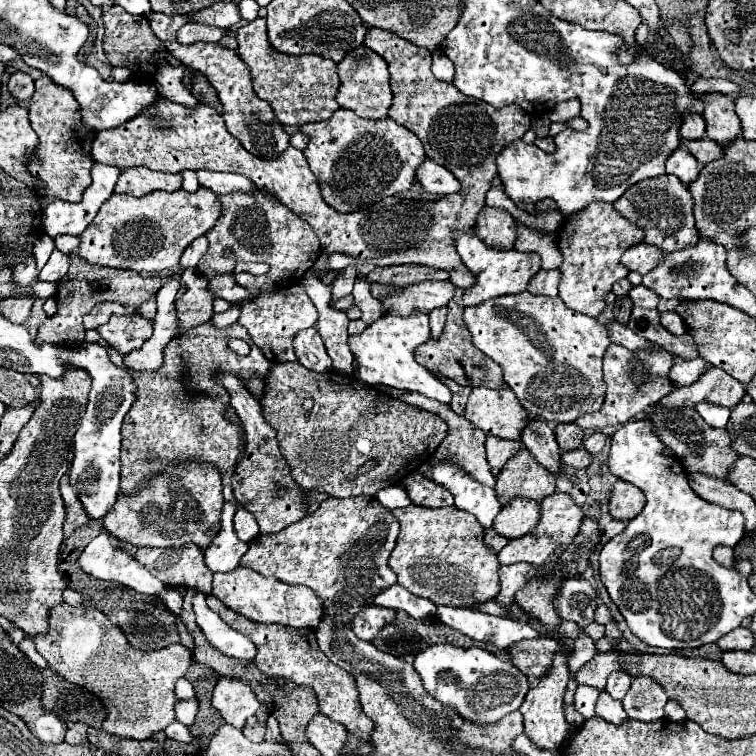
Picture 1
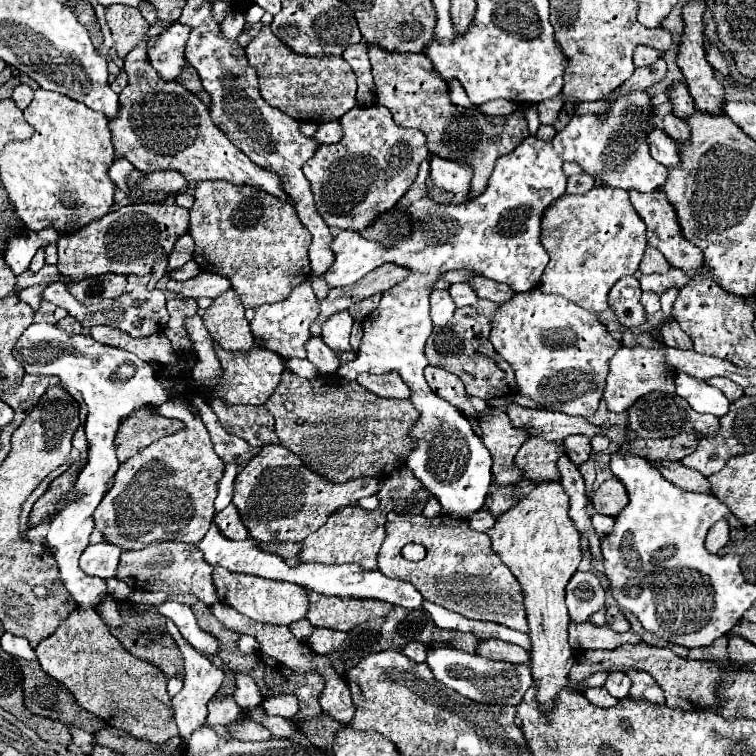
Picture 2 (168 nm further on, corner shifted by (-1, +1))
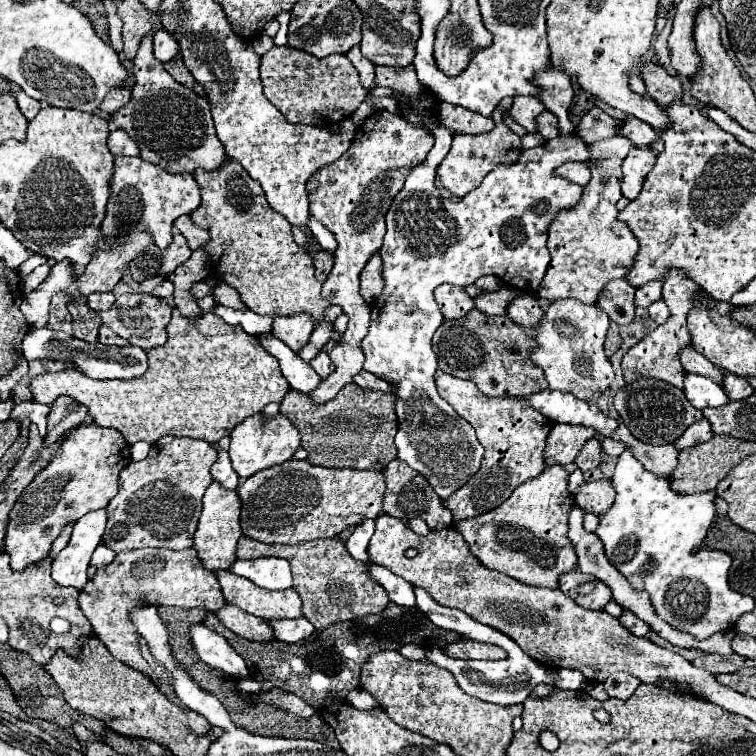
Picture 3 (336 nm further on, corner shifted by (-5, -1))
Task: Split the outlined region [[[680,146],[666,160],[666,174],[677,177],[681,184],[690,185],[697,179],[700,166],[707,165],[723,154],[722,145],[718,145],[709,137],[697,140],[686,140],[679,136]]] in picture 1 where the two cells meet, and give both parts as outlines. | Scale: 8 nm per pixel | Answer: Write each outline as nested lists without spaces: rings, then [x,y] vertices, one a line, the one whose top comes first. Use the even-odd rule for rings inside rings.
[[[679,136],[680,145],[684,145],[689,153],[697,159],[700,166],[707,165],[716,159],[720,159],[723,154],[722,145],[718,145],[715,141],[710,140],[709,137],[703,136],[697,140],[686,140]]]
[[[680,145],[666,160],[665,168],[666,174],[677,177],[686,186],[697,179],[700,164],[684,145]]]

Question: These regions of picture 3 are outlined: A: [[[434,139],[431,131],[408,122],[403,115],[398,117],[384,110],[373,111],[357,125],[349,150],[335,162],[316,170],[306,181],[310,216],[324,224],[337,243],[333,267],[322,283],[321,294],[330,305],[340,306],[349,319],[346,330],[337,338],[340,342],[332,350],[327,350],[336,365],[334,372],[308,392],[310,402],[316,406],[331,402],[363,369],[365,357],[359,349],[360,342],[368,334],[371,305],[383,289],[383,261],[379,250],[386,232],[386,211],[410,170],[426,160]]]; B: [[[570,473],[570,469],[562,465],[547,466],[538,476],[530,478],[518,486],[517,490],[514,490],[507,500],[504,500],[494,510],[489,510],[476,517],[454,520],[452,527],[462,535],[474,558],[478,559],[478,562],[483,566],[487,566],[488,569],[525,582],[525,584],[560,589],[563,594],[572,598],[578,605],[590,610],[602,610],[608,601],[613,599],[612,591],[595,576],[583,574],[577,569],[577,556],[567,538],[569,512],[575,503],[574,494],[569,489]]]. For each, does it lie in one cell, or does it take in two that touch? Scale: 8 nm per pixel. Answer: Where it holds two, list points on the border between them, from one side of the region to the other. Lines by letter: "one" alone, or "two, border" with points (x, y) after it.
A: two, border (378, 252), (376, 251), (365, 262), (359, 274), (359, 295), (370, 305)
B: two, border (576, 569), (566, 570), (557, 578), (559, 588)

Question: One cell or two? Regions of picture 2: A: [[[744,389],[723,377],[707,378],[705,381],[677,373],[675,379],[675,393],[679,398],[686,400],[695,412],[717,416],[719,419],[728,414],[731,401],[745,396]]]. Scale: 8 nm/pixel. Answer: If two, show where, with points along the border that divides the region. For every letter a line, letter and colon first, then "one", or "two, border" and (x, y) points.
A: two, border (705, 382), (717, 387), (731, 400)

